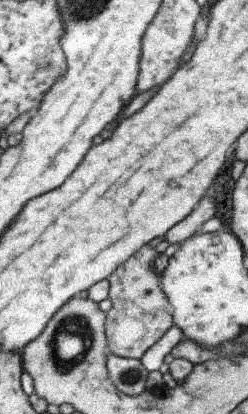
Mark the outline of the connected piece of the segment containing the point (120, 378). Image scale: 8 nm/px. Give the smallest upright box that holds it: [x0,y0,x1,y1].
[106,352,149,396]

